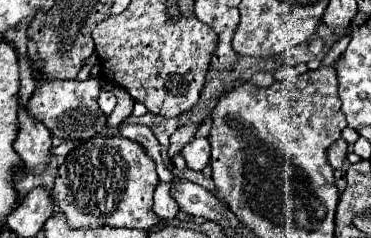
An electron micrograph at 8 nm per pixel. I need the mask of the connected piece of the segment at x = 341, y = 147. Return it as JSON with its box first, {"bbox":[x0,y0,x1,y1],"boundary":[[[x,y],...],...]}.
{"bbox":[328,138,348,168],"boundary":[[[340,138],[338,142],[334,142],[328,148],[328,162],[332,164],[332,168],[340,168],[342,166],[342,160],[346,158],[346,152],[348,152],[348,142],[344,138]]]}

